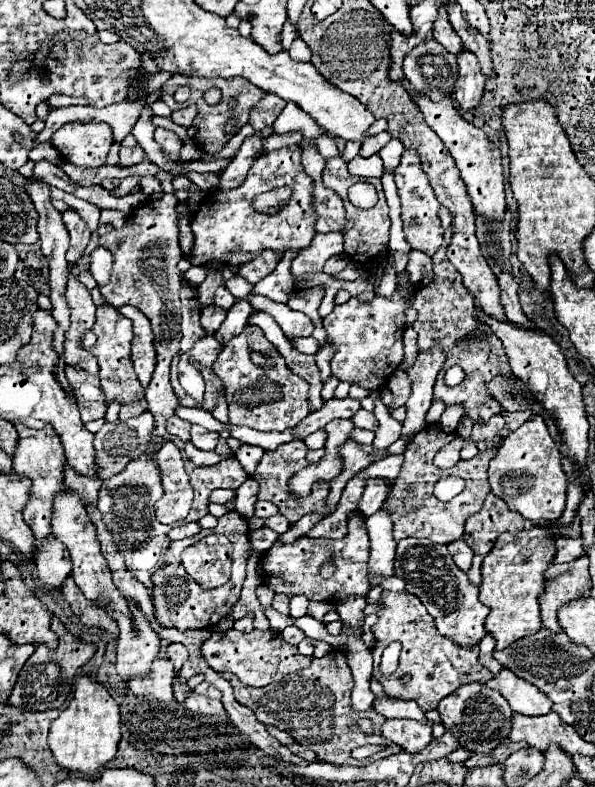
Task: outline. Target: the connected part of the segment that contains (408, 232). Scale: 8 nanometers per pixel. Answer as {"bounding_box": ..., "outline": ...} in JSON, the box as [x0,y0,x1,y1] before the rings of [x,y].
{"bounding_box":[395,149,443,257],"outline":[[[405,149],[403,157],[401,157],[401,165],[395,171],[395,183],[397,183],[397,189],[399,189],[399,197],[401,197],[401,207],[403,207],[401,219],[403,219],[405,241],[409,243],[411,249],[423,251],[425,255],[433,257],[435,251],[443,243],[443,227],[441,227],[441,221],[437,217],[441,203],[437,201],[437,197],[433,193],[433,187],[429,185],[427,173],[423,171],[419,155],[417,155],[415,149]]]}

